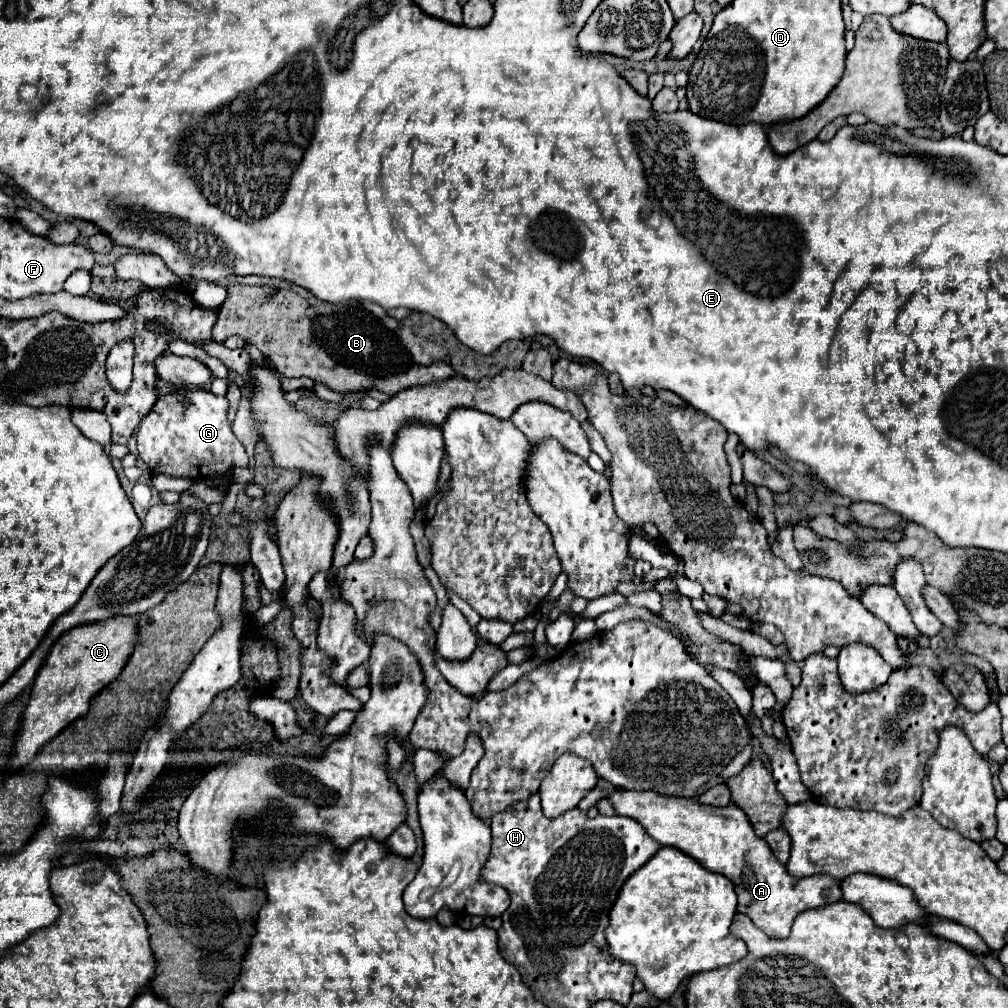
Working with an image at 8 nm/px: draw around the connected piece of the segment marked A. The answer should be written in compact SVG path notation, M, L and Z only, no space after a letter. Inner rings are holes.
M616 790L610 796L616 814L638 820L650 836L672 848L682 848L684 854L694 858L710 872L718 872L734 882L738 894L738 912L746 914L760 930L770 938L790 936L794 918L810 908L828 906L842 900L840 880L826 874L814 874L808 878L794 878L776 860L768 844L754 834L746 814L730 804L726 808L704 806L692 798L660 796L656 792L632 792Z

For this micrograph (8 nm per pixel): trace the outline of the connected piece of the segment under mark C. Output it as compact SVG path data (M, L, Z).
M112 616L110 620L82 624L70 632L64 632L52 646L44 666L34 680L34 688L22 720L22 730L10 760L20 764L34 760L44 744L60 734L68 724L84 716L90 708L92 696L116 680L116 676L126 666L126 660L134 650L134 640L138 640L138 618L130 616Z

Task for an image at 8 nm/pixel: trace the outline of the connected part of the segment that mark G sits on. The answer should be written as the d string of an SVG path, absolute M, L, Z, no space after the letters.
M178 388L160 396L154 408L140 420L136 434L138 454L150 474L182 476L204 480L212 474L230 472L232 468L248 466L248 456L242 442L234 436L226 418L228 400L208 390Z

